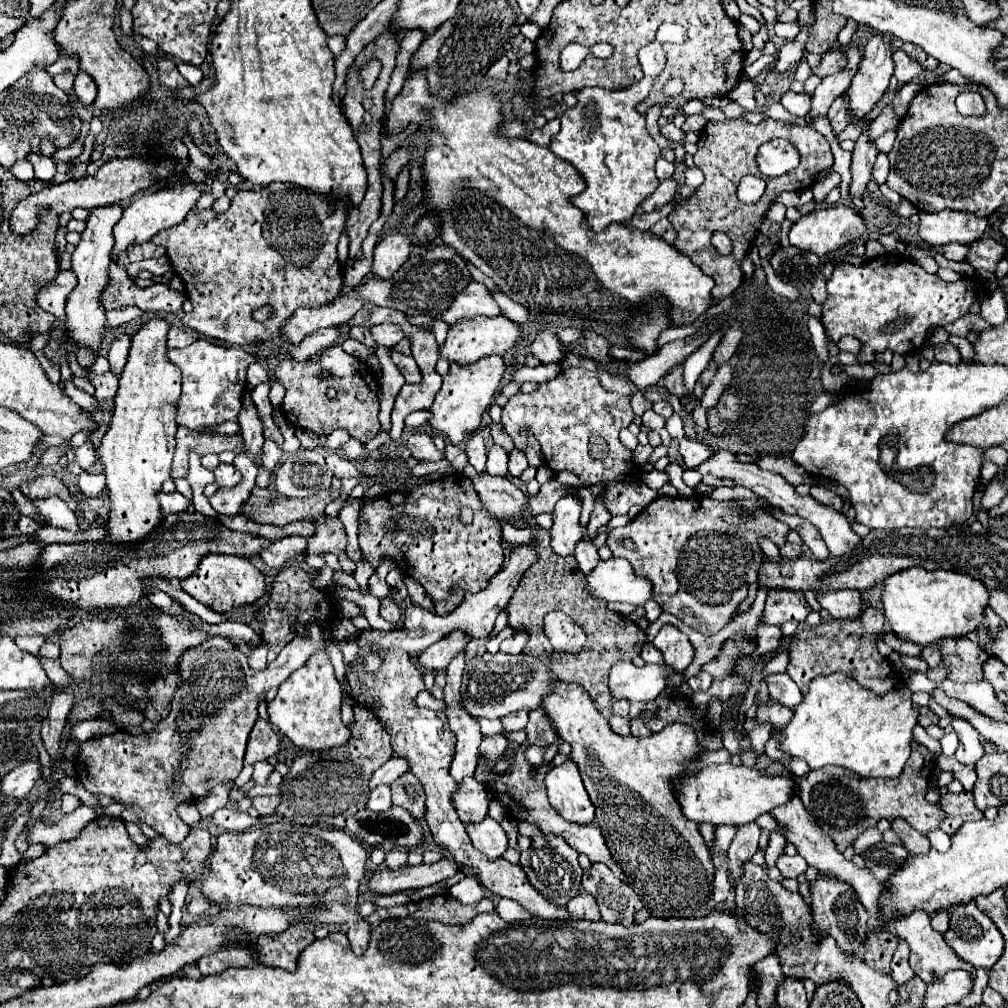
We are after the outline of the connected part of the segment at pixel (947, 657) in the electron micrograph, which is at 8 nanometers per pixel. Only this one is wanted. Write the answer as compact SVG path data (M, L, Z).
M946 637L939 641L942 661L948 667L948 679L956 683L968 683L968 681L982 681L982 663L988 659L986 651L980 649L974 641L968 637Z

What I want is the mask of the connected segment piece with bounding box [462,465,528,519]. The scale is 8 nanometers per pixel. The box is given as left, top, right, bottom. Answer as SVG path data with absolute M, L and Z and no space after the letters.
M466 465L462 471L464 477L472 479L476 493L488 511L500 519L510 519L524 511L526 495L508 479L508 477L492 477L488 473L476 473L472 465Z

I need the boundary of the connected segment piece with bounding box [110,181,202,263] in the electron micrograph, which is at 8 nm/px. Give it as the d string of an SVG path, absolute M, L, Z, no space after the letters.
M186 181L184 187L180 187L180 189L164 189L162 187L162 189L152 189L152 193L140 195L132 205L128 205L124 209L122 219L114 225L114 249L112 249L112 255L110 255L112 263L116 263L120 259L120 255L126 253L126 249L130 245L138 245L138 243L144 243L144 241L148 243L162 229L168 229L168 227L184 221L184 217L194 207L194 203L200 199L200 195L202 195L200 187L196 187L190 181Z

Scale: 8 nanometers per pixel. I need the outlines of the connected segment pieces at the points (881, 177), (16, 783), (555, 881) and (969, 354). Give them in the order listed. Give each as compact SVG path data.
M878 153L876 165L872 169L872 177L876 183L886 183L886 177L890 173L890 161L888 161L888 153Z
M26 759L20 767L12 769L2 779L2 791L16 799L26 799L34 783L42 777L42 765L38 759Z
M534 835L532 847L522 851L520 867L524 869L530 885L554 905L564 907L578 893L582 877L582 867L578 865L578 853L560 835Z
M950 336L949 342L958 349L962 360L970 361L973 359L975 351L972 343L967 338Z

